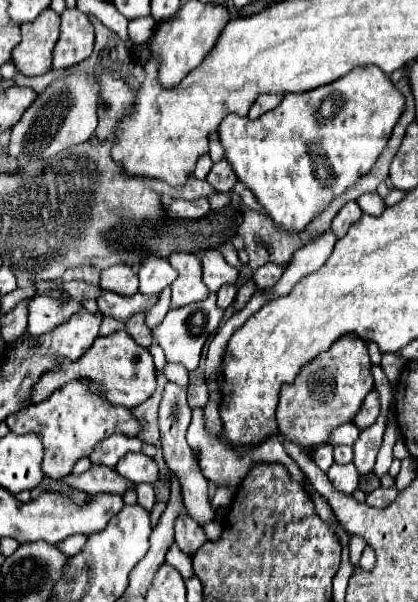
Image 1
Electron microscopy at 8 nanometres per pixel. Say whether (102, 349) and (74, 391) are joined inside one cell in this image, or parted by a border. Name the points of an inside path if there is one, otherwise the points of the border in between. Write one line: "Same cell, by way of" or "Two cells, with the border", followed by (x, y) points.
Two cells, with the border (37, 404), (52, 396), (53, 392), (64, 388), (65, 384), (69, 382), (86, 380), (86, 383), (94, 386), (93, 390), (103, 400), (113, 405)

